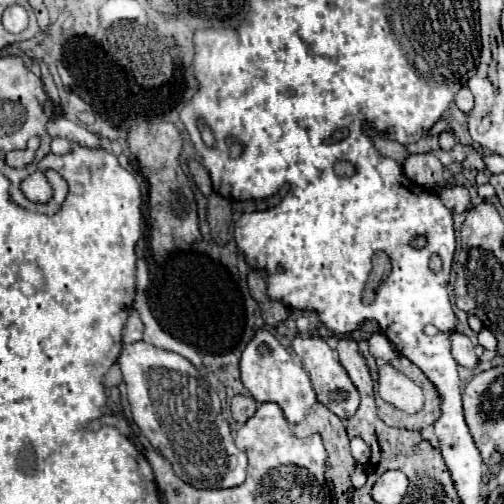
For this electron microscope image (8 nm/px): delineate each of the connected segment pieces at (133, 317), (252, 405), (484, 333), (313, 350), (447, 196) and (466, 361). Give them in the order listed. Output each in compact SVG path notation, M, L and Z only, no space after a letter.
M132 308L130 316L128 316L128 322L124 326L124 338L122 338L124 344L132 344L132 342L142 340L142 332L144 332L144 324L142 324L142 320L138 316L138 310Z
M234 396L230 410L232 410L234 420L238 424L244 424L256 412L256 402L252 400L252 396Z
M482 328L482 330L478 332L478 344L484 346L486 350L494 350L494 348L496 348L496 338L492 336L492 332L490 332L488 328Z
M296 336L294 338L294 344L292 348L296 350L296 354L300 356L302 360L302 366L308 370L310 374L310 380L312 380L312 388L316 392L316 398L320 404L324 404L328 410L332 410L336 416L340 416L342 420L350 418L358 404L360 404L360 396L358 396L358 390L356 386L352 384L352 380L348 378L346 370L342 368L342 364L338 362L336 354L332 352L332 348L326 344L324 338L302 338L302 336Z
M444 186L444 188L434 188L434 194L440 196L444 206L452 212L464 214L470 208L470 194L466 186Z
M452 332L450 340L452 340L452 356L454 356L454 360L464 368L474 368L478 364L474 344L464 334L458 334L458 332Z

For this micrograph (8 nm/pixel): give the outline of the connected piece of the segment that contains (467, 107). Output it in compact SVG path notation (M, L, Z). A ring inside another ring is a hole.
M460 88L460 92L456 94L456 106L464 112L464 114L470 114L472 106L474 106L474 96L468 88Z

